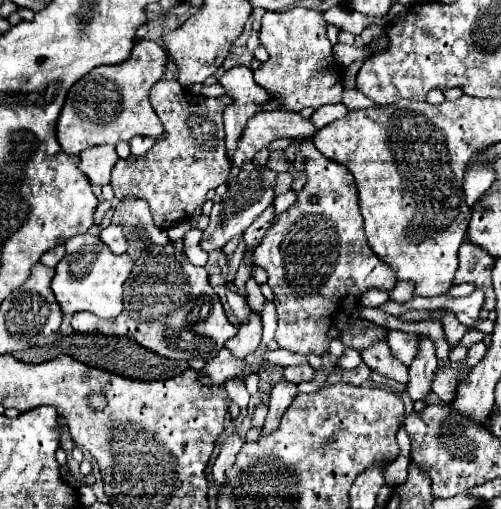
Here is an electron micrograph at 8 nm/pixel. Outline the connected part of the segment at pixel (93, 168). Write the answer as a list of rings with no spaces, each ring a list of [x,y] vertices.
[[[100,146],[100,148],[90,148],[88,152],[80,154],[80,172],[90,180],[90,184],[106,186],[110,184],[110,170],[118,162],[114,146]]]

